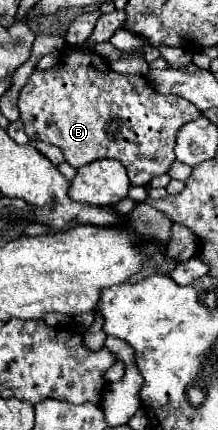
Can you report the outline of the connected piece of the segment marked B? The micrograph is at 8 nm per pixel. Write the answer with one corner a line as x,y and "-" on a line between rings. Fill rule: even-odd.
66,48
62,60
54,68
46,72
34,70
28,84
20,92
18,108
20,118
24,122
24,130
30,140
56,144
62,150
66,162
74,168
86,166
94,160
114,158
124,164
130,182
136,186
146,186
152,178
170,170
174,162
176,132
184,124
202,116
202,112
194,104
188,104
188,100
152,92
144,76
118,74
96,52
80,52
78,48

